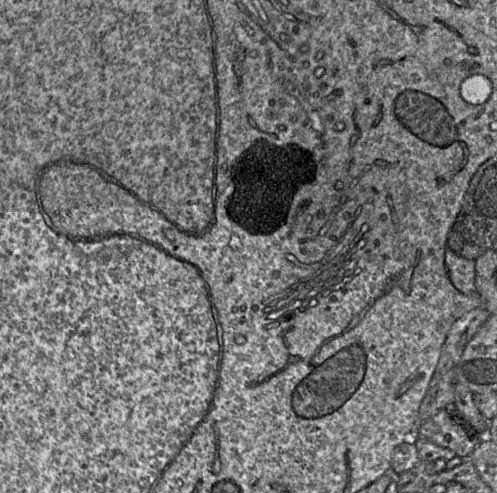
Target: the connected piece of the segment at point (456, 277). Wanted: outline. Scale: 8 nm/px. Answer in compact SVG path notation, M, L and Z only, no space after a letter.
M445 247L444 264L447 275L456 290L463 294L475 294L475 261L456 255Z

